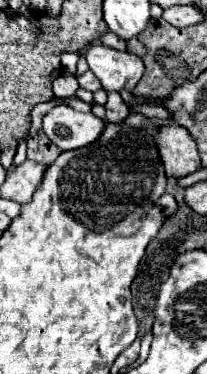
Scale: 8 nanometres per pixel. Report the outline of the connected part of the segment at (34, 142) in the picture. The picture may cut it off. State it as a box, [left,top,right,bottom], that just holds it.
[26,103,60,165]

